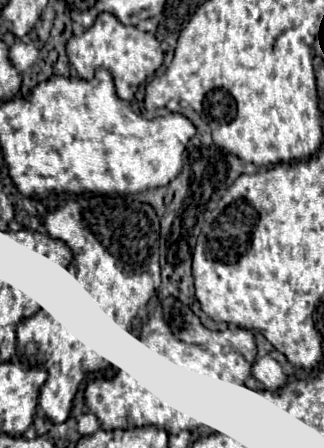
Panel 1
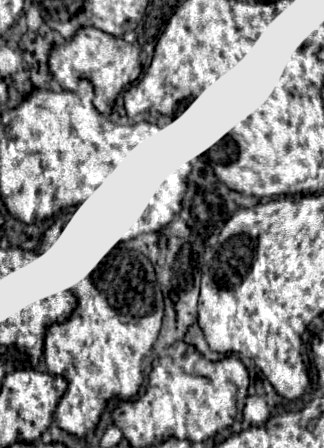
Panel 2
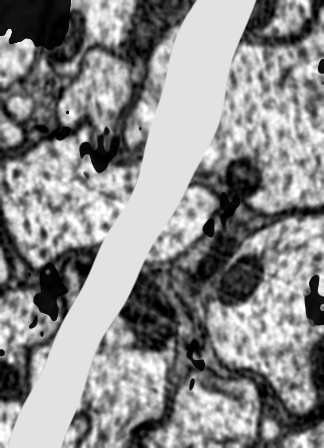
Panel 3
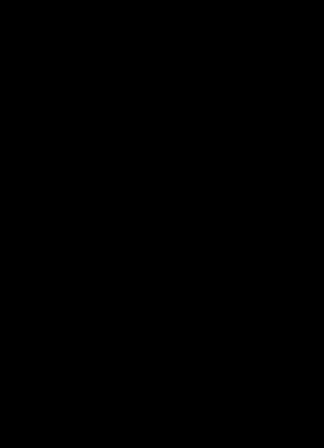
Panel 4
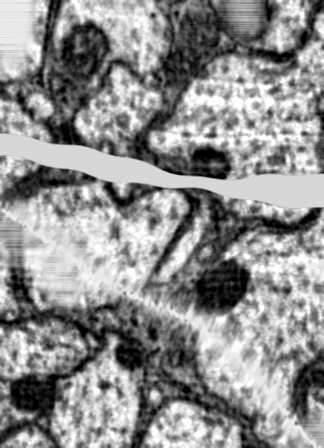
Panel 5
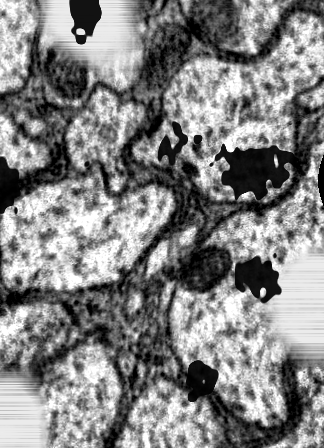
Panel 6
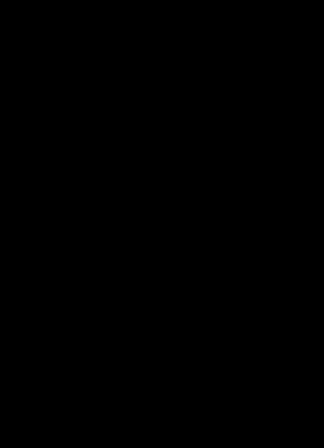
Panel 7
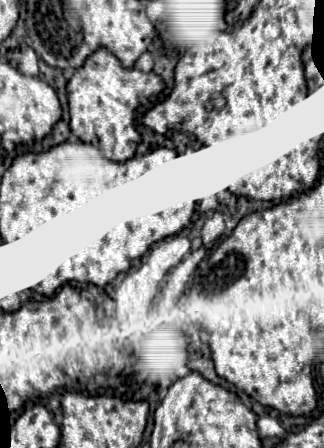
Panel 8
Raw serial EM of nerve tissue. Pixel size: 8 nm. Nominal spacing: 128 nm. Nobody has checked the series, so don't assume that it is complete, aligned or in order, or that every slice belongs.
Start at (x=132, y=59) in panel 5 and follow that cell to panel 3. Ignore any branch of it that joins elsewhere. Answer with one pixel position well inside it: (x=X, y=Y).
(x=87, y=2)

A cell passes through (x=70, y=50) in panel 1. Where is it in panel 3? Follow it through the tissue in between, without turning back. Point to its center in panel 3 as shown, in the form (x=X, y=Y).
(x=102, y=87)

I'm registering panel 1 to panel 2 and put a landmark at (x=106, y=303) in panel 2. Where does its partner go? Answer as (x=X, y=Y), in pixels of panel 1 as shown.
(x=112, y=263)

